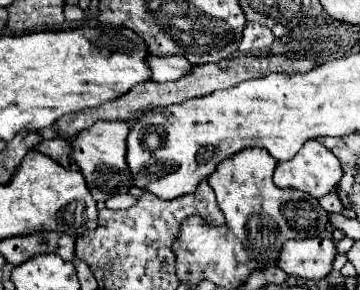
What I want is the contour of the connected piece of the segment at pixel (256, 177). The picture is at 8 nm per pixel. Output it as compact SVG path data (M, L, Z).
M249 147L243 149L231 157L227 157L225 161L221 161L221 165L217 167L215 173L209 175L209 185L217 195L217 203L227 219L227 227L229 231L243 243L243 247L247 249L249 257L255 259L261 265L277 265L279 255L281 255L281 247L285 241L289 239L311 239L317 237L325 231L325 221L327 221L327 211L319 205L317 199L297 191L297 189L279 189L273 183L273 171L275 171L277 161L261 147Z

